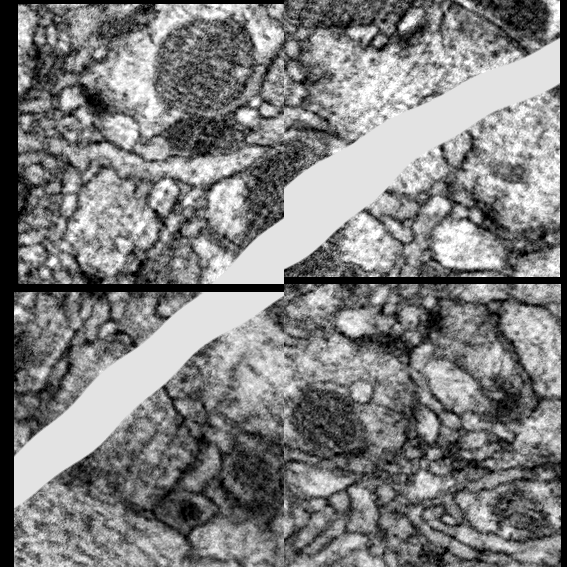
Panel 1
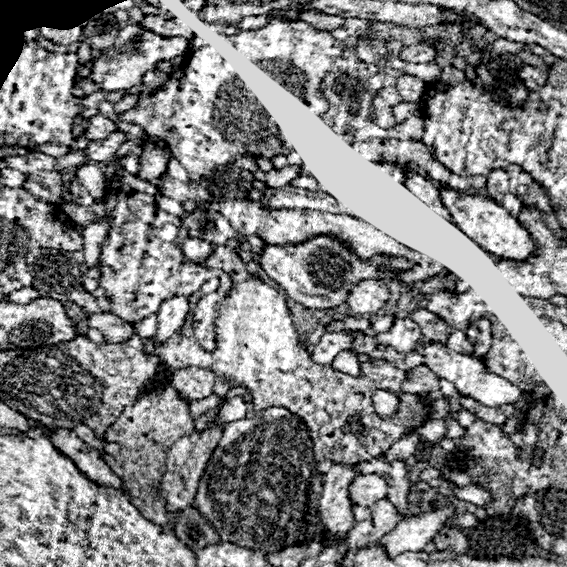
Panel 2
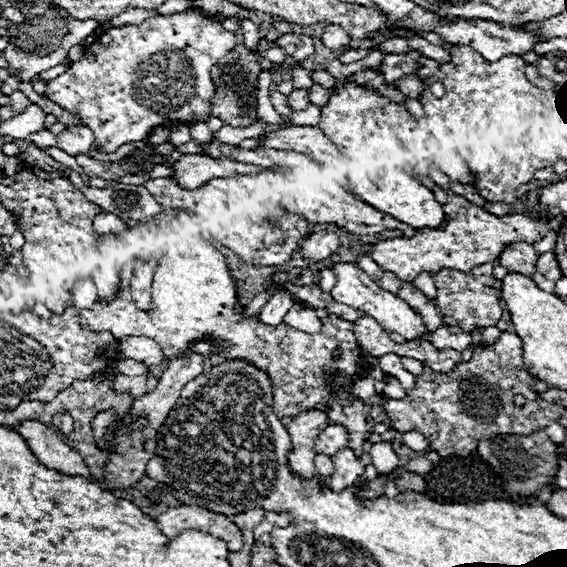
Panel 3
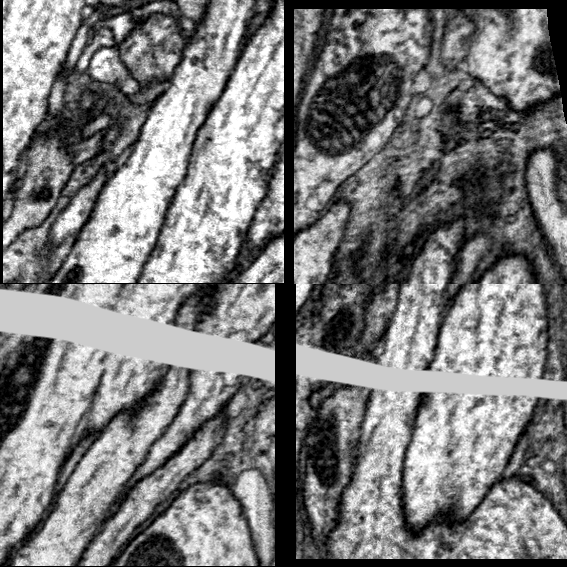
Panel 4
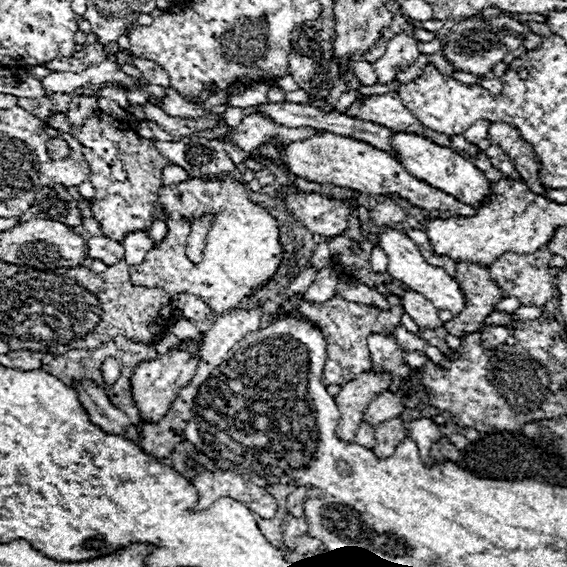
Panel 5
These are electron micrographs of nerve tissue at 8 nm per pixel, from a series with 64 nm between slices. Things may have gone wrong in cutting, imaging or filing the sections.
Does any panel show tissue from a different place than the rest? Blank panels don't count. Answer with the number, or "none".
4

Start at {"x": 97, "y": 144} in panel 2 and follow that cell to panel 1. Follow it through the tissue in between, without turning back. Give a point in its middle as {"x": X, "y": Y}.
{"x": 72, "y": 98}

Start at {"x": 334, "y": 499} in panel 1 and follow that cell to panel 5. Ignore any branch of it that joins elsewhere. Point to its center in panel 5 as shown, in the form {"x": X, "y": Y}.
{"x": 392, "y": 432}

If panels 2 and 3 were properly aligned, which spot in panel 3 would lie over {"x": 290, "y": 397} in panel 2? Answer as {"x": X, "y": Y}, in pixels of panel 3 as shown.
{"x": 243, "y": 357}

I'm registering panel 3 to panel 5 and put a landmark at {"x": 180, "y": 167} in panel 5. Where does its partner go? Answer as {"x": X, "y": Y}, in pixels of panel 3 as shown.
{"x": 107, "y": 211}

